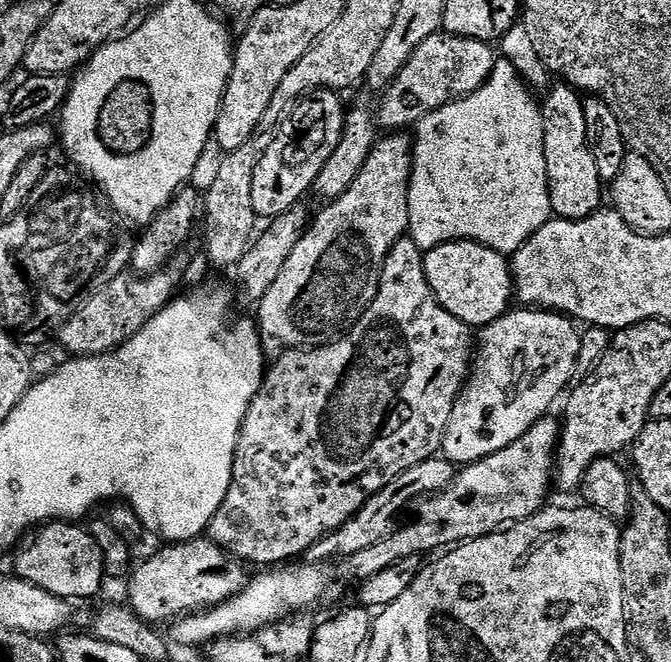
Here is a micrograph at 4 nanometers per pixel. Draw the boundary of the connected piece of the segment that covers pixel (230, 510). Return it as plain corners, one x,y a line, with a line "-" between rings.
403,238
390,250
382,266
378,294
372,305
364,311
364,317
355,326
323,348
284,350
281,353
273,364
271,361
264,385
258,390
254,402
250,402
250,410
242,422
240,437
236,443
230,490
226,490
226,498
222,506
218,506
206,533
207,539
213,540
223,552
249,565
252,563
264,564
260,566
280,566
303,557
310,550
310,546
314,546
314,542
341,528
350,517
358,514
358,510
362,510
362,506
371,496
378,494
378,490
382,490
390,482
394,482
398,474
410,470
410,466
418,466
418,462
433,459
443,449
446,426
450,422
454,402
460,397
460,389
464,387
470,375
470,361
474,356
474,336
469,325
454,318
450,310
440,305
434,290
430,290
430,282
426,278
424,252
412,239

